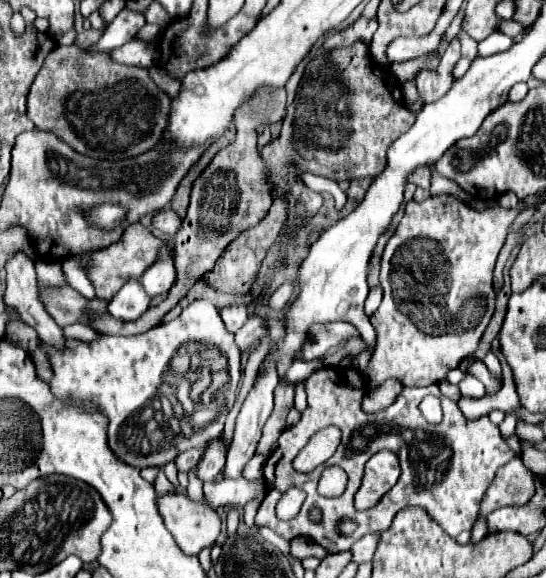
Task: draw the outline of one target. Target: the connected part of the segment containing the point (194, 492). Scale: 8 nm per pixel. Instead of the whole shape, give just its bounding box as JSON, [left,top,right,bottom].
[188,469,204,503]

